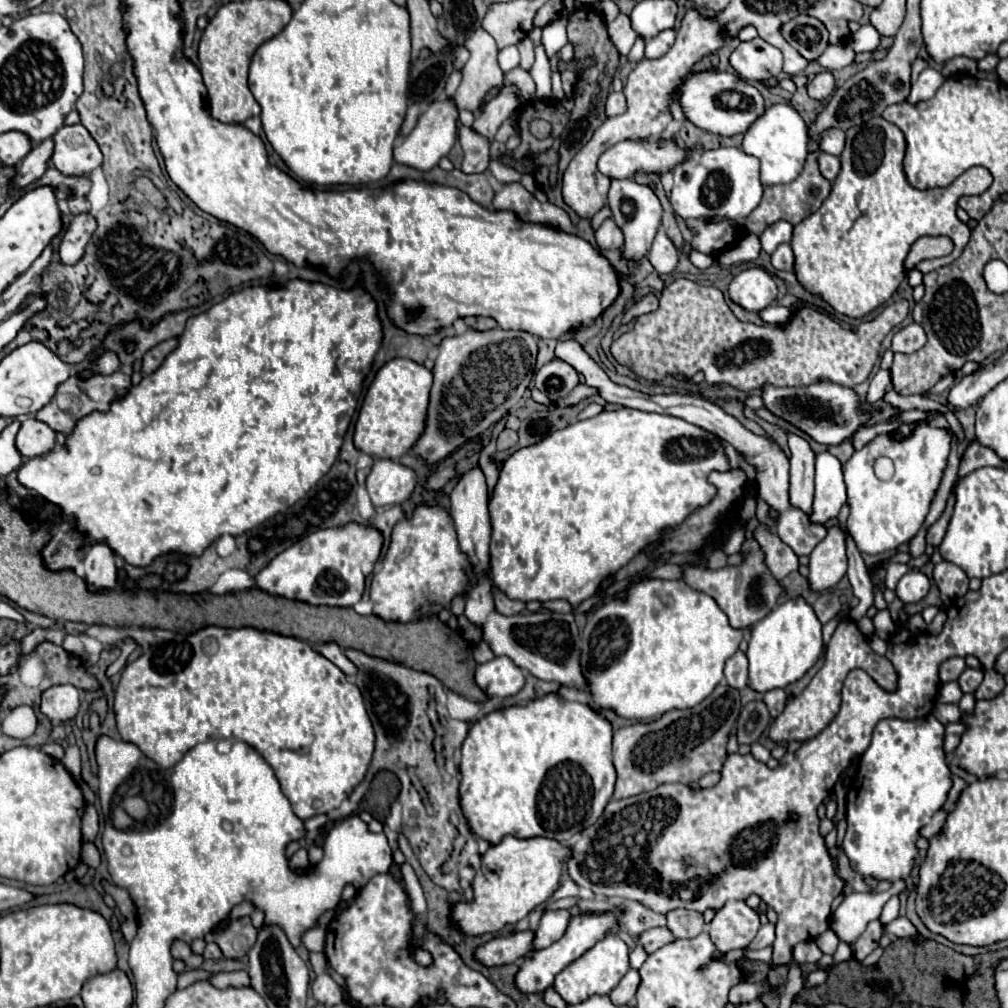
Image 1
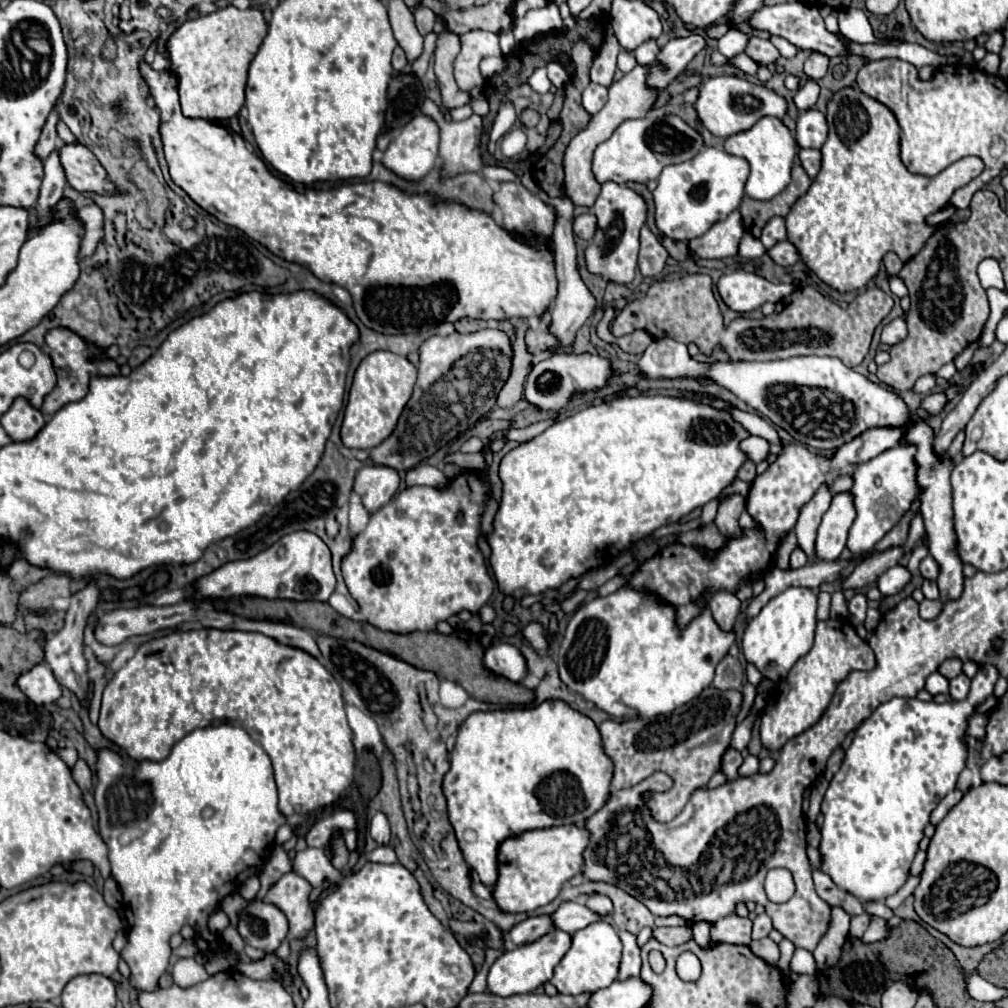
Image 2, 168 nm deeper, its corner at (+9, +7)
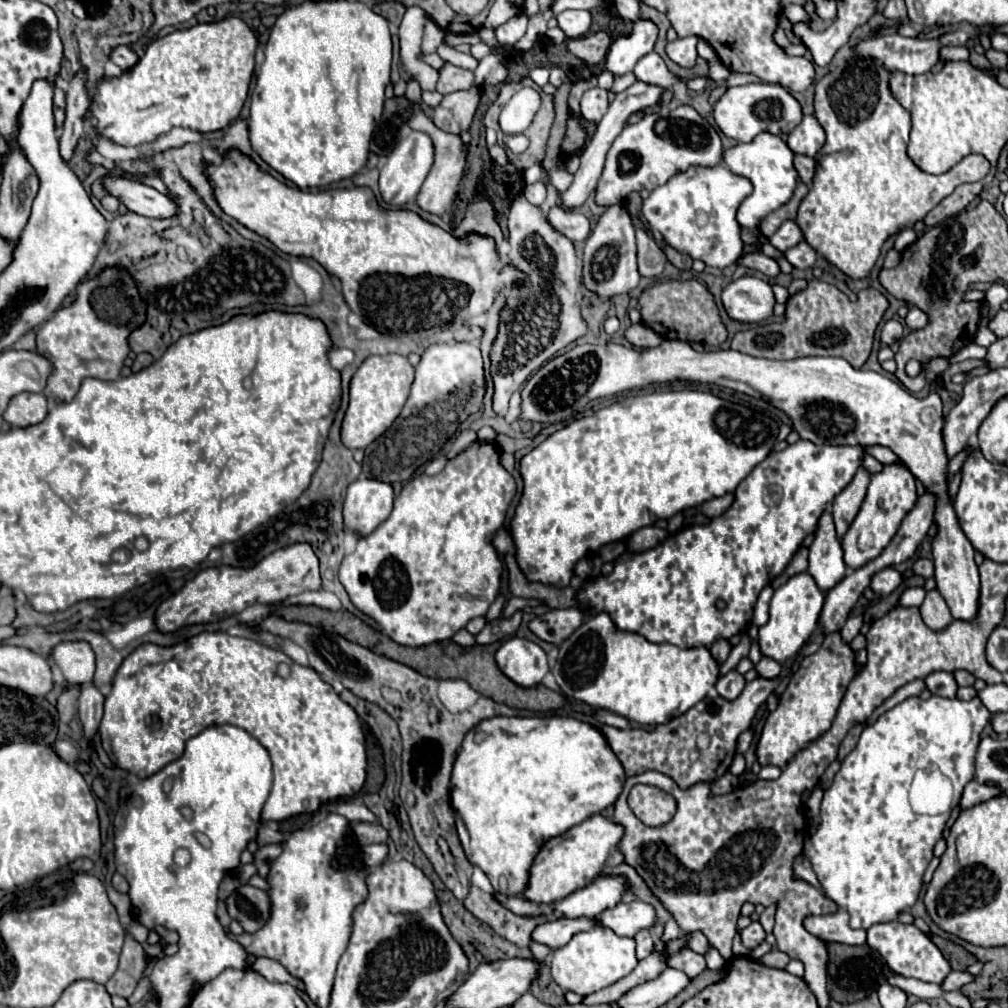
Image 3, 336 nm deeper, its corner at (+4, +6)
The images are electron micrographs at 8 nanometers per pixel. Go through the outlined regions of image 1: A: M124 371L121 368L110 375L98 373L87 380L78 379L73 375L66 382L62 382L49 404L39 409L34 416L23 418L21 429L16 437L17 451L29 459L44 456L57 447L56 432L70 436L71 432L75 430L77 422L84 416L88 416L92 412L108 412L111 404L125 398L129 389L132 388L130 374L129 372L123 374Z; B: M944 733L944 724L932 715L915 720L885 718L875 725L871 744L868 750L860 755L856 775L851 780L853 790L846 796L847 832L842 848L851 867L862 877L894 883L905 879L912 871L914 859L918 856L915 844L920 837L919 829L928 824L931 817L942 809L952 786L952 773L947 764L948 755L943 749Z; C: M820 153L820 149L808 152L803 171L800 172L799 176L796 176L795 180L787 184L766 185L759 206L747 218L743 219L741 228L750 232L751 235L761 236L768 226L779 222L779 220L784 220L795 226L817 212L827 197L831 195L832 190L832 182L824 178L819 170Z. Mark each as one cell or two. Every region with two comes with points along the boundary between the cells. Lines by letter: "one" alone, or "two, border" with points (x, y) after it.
A: two, border (34, 416), (36, 419), (44, 421), (55, 432)
B: one
C: one

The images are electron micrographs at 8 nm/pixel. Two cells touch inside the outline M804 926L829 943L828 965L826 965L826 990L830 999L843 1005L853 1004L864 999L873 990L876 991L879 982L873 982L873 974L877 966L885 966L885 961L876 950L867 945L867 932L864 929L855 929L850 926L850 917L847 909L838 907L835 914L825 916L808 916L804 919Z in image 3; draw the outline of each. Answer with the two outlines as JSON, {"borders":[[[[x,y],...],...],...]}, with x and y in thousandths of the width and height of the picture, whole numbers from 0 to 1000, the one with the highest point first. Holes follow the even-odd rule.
{"borders":[[[[831,900],[828,907],[818,909],[802,909],[798,912],[798,919],[820,936],[834,936],[837,938],[852,938],[860,934],[860,925],[857,922],[848,922],[843,919],[843,910],[840,902]]],[[[823,936],[821,938],[821,957],[819,957],[819,982],[823,991],[836,997],[846,996],[857,991],[866,982],[869,983],[872,974],[866,974],[866,966],[870,958],[878,958],[878,953],[869,942],[860,936],[852,938]]]]}

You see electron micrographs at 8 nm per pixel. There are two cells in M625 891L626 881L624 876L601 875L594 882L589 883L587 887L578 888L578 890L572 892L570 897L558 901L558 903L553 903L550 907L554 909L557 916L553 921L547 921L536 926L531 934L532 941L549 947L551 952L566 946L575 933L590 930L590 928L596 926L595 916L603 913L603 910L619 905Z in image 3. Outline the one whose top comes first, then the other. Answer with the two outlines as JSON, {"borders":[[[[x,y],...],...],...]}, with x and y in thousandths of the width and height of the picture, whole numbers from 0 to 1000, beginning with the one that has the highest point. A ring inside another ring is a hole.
{"borders":[[[[595,869],[582,880],[573,881],[565,890],[546,899],[551,907],[562,911],[589,911],[598,903],[614,898],[621,874],[619,869]]],[[[553,908],[549,914],[532,919],[527,930],[530,936],[539,937],[545,939],[547,944],[550,944],[553,940],[562,938],[570,926],[585,923],[591,917],[589,911],[568,912]]]]}

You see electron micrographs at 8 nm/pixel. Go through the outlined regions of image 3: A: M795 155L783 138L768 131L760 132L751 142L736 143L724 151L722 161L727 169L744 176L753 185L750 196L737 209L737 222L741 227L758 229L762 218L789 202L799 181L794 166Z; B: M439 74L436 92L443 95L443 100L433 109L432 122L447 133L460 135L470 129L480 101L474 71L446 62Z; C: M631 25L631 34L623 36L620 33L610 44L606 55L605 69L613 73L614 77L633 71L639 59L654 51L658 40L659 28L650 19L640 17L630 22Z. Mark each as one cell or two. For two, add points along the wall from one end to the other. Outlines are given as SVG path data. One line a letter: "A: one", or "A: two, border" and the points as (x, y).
A: one
B: two, border (474, 88), (457, 89), (443, 95)
C: one

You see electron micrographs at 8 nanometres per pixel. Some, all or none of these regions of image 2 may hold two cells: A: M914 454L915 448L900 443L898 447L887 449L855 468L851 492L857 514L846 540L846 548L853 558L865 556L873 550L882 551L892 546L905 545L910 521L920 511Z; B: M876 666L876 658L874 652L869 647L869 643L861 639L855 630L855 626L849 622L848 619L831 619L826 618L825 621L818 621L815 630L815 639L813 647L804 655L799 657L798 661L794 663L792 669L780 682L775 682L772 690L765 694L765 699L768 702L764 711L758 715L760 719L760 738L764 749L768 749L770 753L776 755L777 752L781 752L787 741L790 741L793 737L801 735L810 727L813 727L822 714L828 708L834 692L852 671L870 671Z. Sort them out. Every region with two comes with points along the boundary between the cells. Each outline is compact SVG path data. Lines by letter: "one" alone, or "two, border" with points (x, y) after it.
A: two, border (916, 498), (911, 502), (910, 507), (900, 520), (873, 547), (874, 549)
B: one

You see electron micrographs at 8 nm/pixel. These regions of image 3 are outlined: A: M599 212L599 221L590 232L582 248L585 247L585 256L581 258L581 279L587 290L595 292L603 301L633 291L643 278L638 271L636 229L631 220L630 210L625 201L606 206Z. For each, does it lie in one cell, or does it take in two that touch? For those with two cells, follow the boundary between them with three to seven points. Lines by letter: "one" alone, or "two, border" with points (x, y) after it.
A: one

